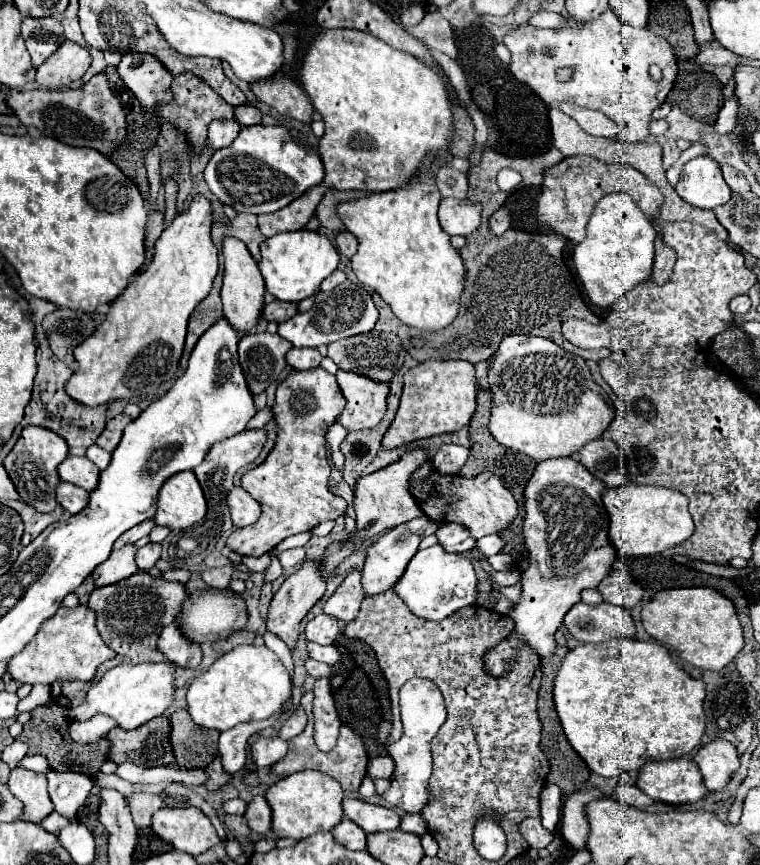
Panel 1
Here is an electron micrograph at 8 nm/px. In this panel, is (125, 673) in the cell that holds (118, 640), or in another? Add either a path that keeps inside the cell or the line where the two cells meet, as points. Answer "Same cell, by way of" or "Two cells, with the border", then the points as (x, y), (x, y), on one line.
Two cells, with the border (66, 708), (76, 708), (84, 704), (88, 691), (99, 682), (107, 670), (119, 664), (166, 661)

